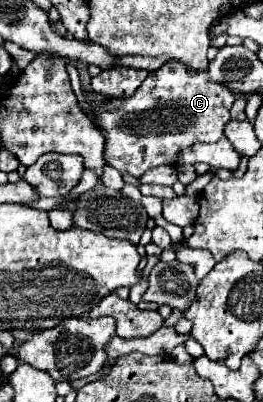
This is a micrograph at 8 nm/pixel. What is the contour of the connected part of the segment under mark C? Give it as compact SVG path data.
M169 61L149 73L131 97L111 99L107 105L95 109L97 125L105 129L107 139L105 161L133 177L141 177L145 171L161 165L171 165L183 147L223 137L223 127L231 121L229 109L233 101L235 95L221 83L209 81L207 73L189 75L183 63Z

